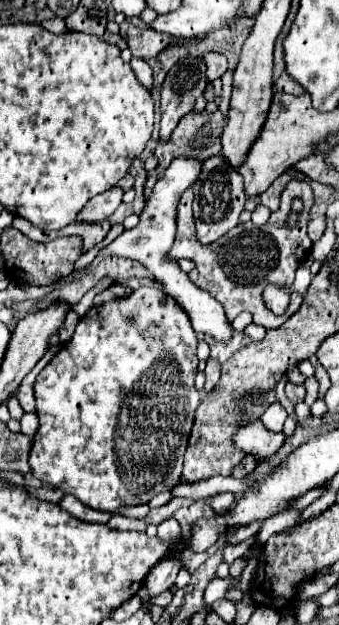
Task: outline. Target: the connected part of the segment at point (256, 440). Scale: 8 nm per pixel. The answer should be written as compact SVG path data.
M255 417L255 419L247 419L243 425L237 425L233 443L245 455L255 457L257 463L267 463L285 445L285 433L269 431L261 423L261 419Z

